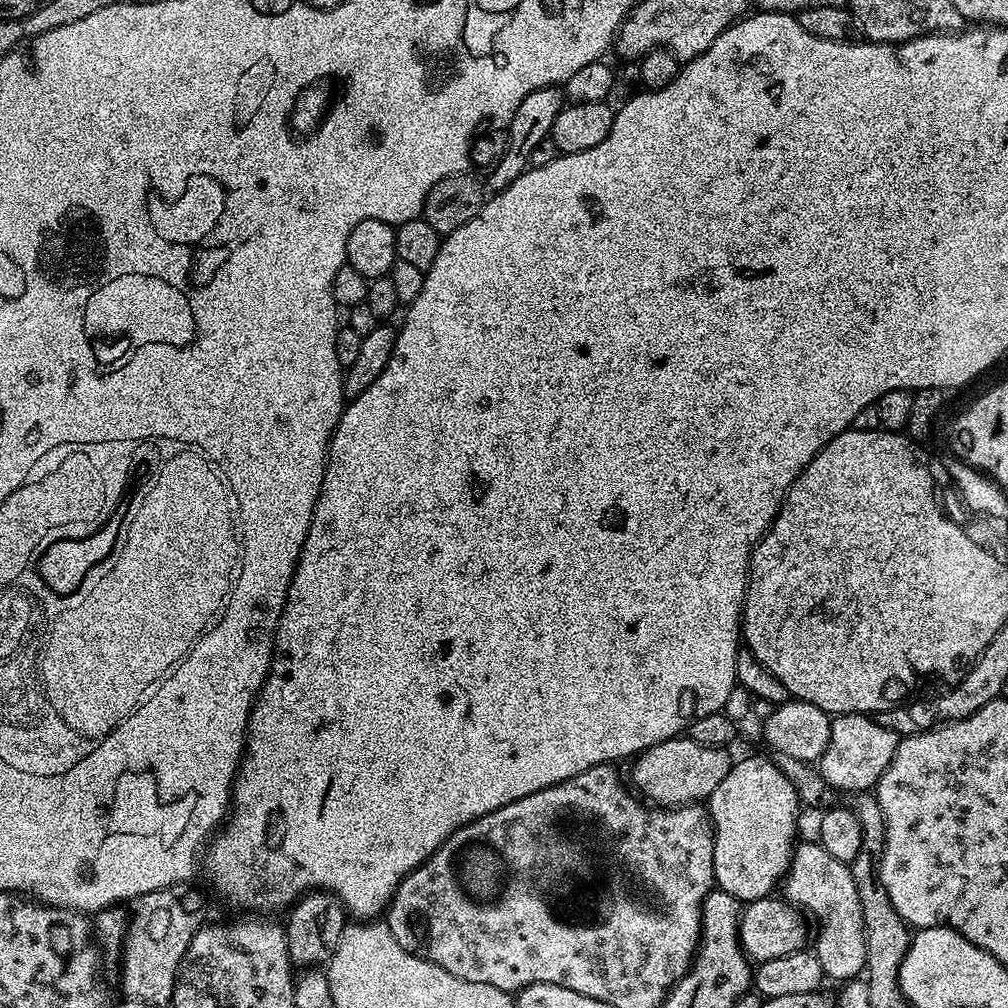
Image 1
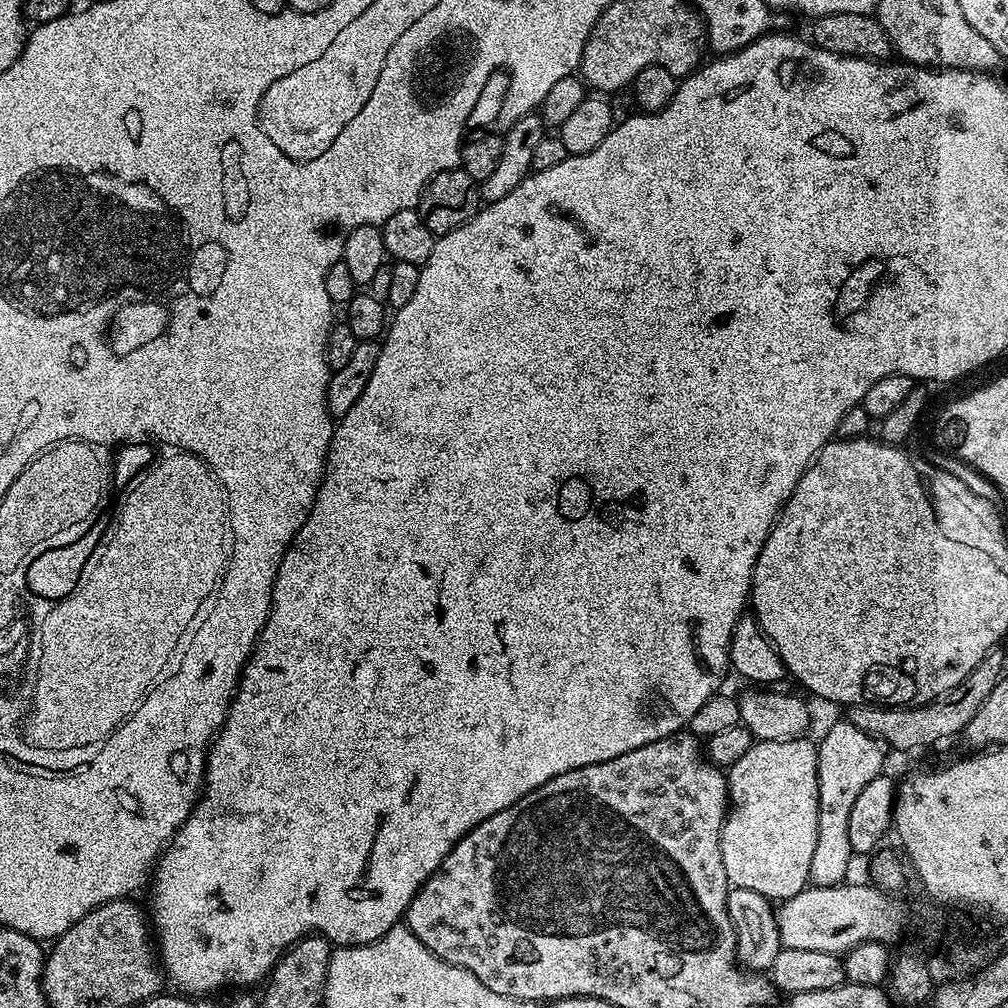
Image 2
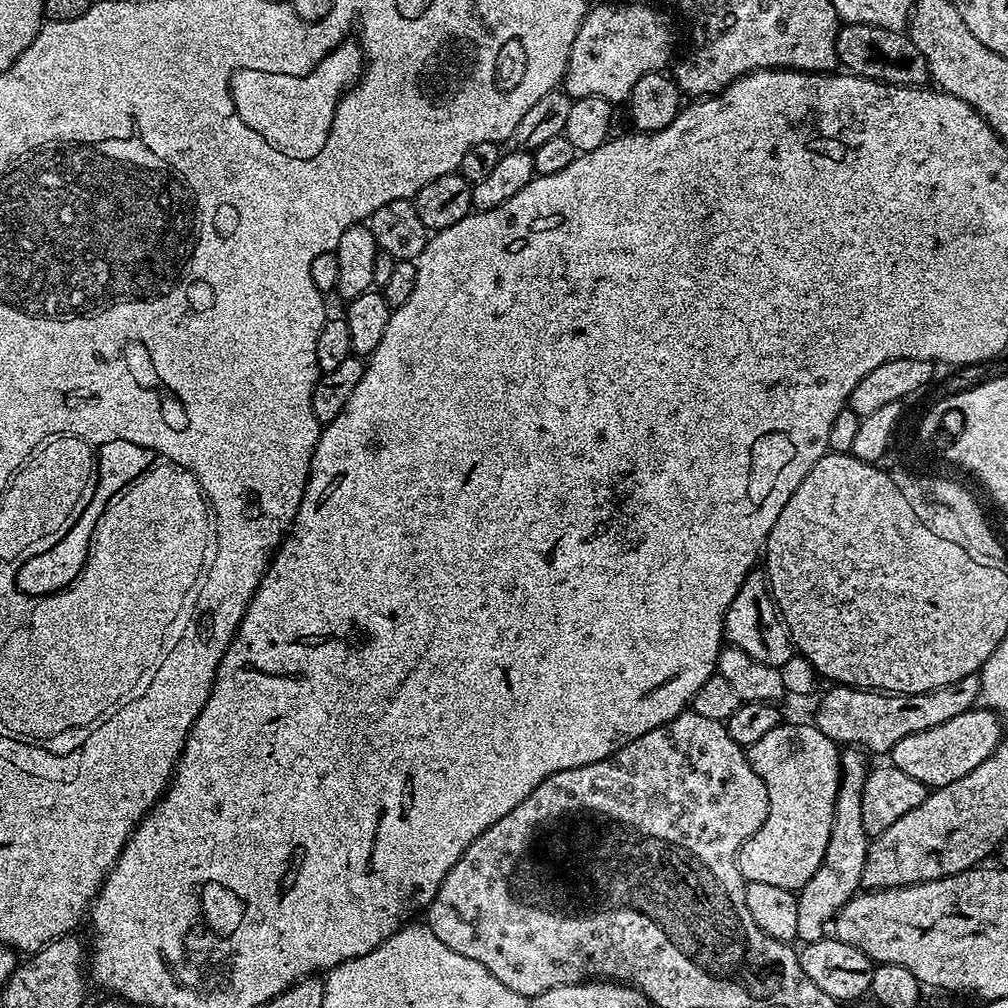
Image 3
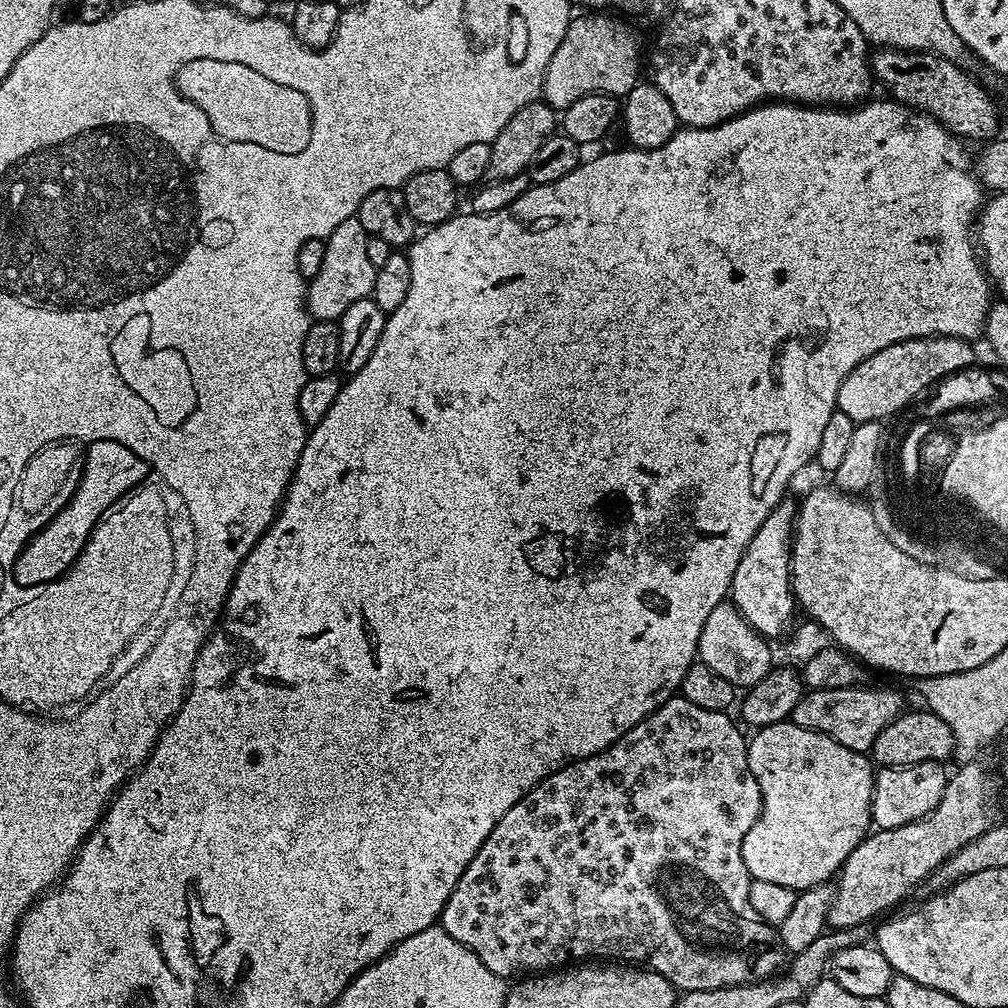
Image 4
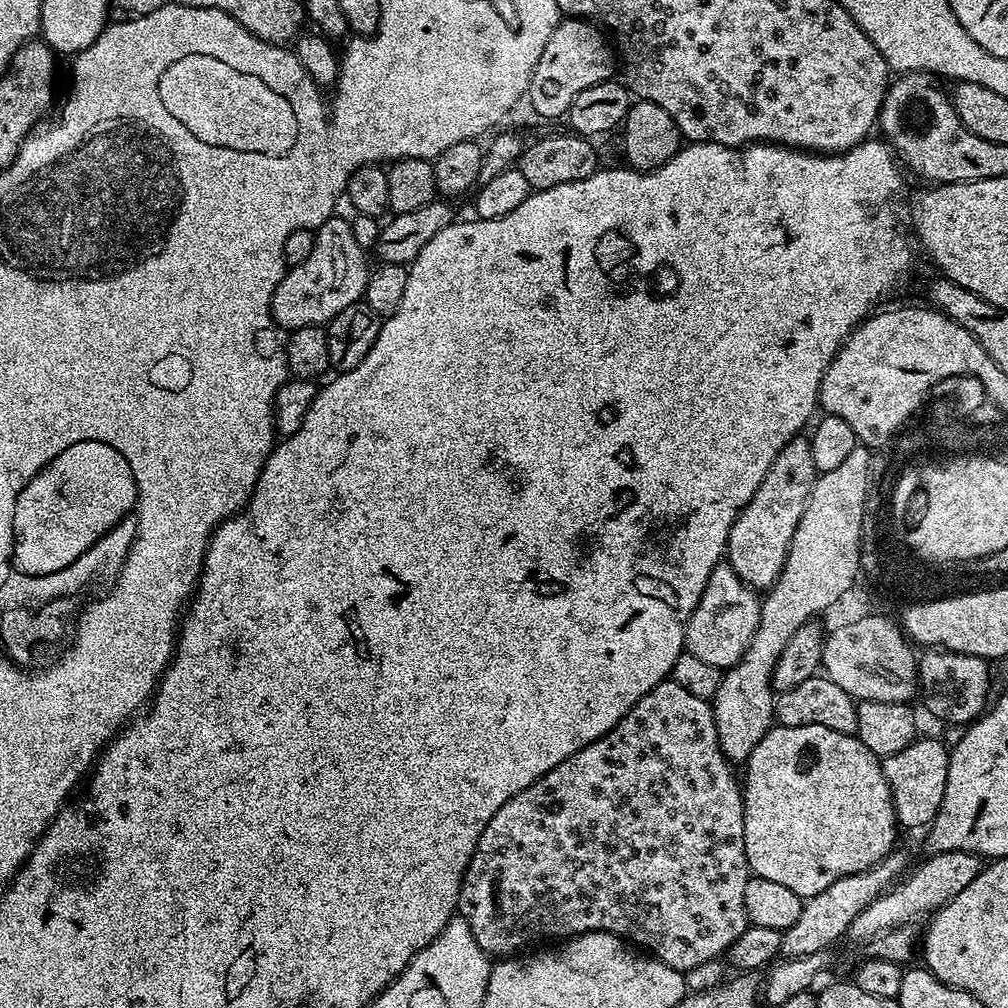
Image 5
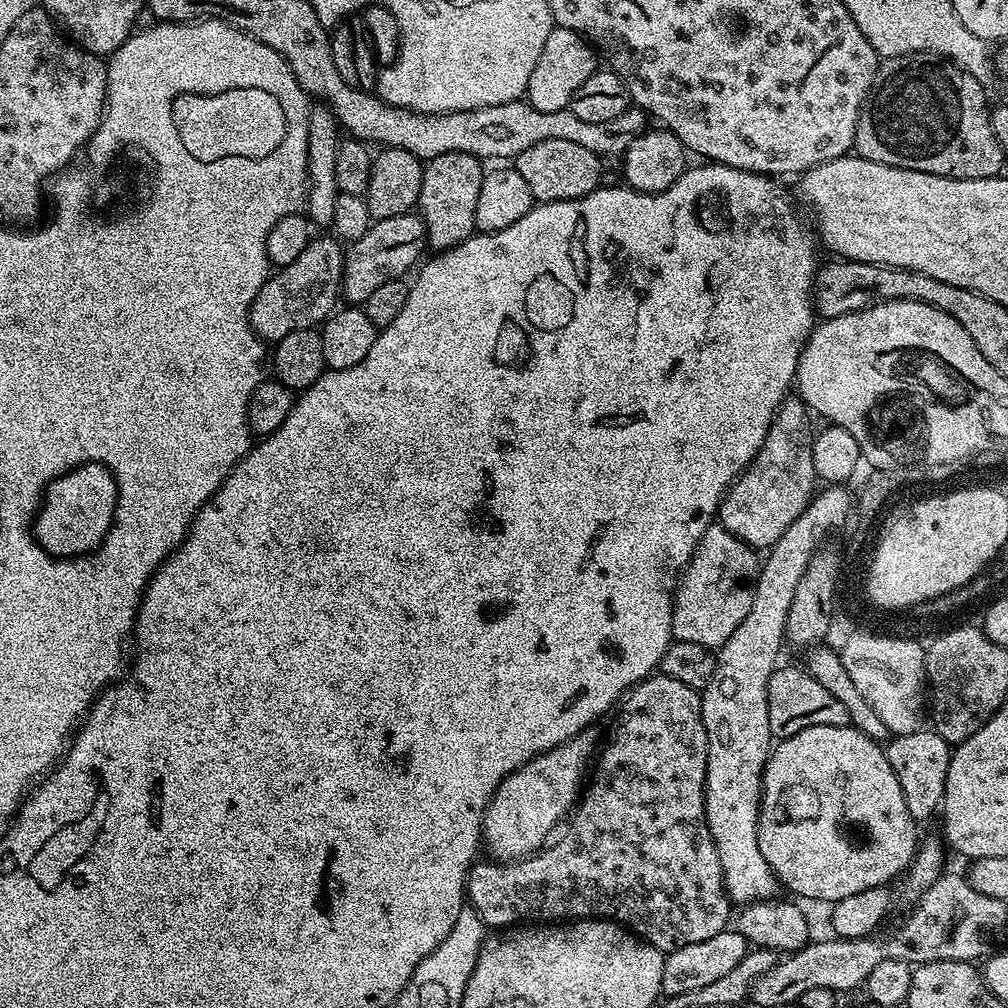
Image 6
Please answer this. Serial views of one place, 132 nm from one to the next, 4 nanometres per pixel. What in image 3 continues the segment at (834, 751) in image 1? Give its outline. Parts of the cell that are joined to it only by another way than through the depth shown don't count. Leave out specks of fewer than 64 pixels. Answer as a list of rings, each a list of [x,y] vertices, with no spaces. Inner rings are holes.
[[[845,747],[840,753],[840,789],[834,806],[834,822],[830,830],[830,842],[826,842],[826,854],[818,870],[799,889],[796,897],[798,906],[798,928],[796,940],[809,944],[825,939],[827,930],[835,921],[836,915],[844,909],[846,902],[857,895],[862,888],[862,866],[866,866],[866,854],[870,837],[862,826],[862,786],[870,771],[869,757],[859,748]]]

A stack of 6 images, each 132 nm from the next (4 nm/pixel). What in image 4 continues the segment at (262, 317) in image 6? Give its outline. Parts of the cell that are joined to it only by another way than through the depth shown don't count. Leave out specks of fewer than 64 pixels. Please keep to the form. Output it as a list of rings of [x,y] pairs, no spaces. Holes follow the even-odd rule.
[[[356,215],[346,218],[346,222],[338,225],[338,230],[328,235],[322,270],[318,270],[318,274],[314,274],[314,278],[306,284],[306,307],[313,321],[339,321],[340,316],[346,314],[347,308],[354,306],[354,302],[371,297],[377,268],[370,266],[366,251],[368,238],[367,230],[362,222],[358,222]]]

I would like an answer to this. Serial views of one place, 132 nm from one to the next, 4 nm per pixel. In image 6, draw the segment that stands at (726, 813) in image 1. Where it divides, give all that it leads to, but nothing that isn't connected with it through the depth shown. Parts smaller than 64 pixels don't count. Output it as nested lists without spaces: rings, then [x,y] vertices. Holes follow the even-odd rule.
[[[843,724],[842,726],[810,726],[806,730],[798,730],[798,734],[794,734],[790,738],[780,740],[779,743],[773,747],[772,751],[768,754],[768,761],[764,767],[764,790],[760,793],[760,821],[758,822],[758,846],[762,850],[762,858],[766,858],[766,862],[770,862],[770,870],[776,875],[777,881],[781,885],[784,884],[793,892],[791,895],[805,896],[808,900],[828,900],[827,902],[835,902],[842,898],[850,898],[850,894],[862,894],[862,890],[870,890],[871,888],[885,887],[896,875],[898,877],[905,871],[908,865],[912,861],[912,857],[915,855],[918,847],[918,837],[916,838],[916,828],[918,828],[917,821],[912,819],[910,810],[906,810],[906,798],[902,798],[902,786],[898,786],[898,778],[894,778],[894,770],[890,766],[888,761],[888,753],[877,741],[871,740],[866,734],[862,734],[858,729]]]

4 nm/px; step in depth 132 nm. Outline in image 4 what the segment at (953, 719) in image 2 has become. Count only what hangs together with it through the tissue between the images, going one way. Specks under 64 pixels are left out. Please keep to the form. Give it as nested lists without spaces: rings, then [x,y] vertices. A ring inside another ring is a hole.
[[[865,686],[805,691],[803,698],[794,706],[790,717],[793,724],[806,730],[814,730],[842,742],[855,752],[871,753],[874,738],[893,724],[905,711],[904,696],[892,688],[864,688]]]

